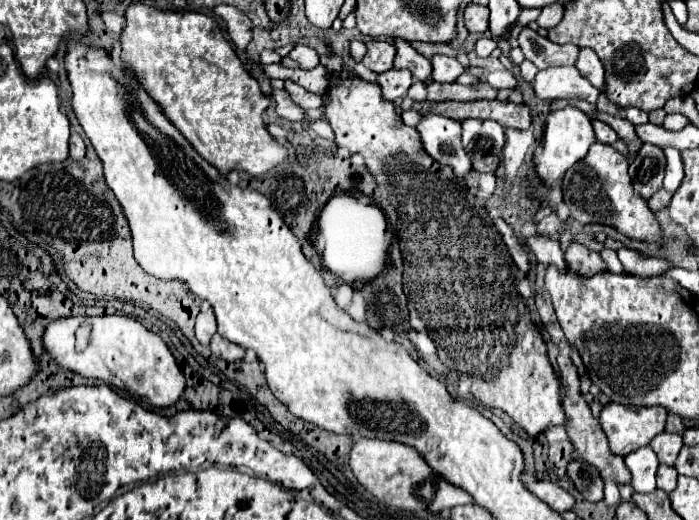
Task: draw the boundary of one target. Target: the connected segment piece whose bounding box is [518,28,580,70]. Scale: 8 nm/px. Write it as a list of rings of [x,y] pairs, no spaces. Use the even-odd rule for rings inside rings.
[[[522,28],[518,36],[518,44],[524,52],[524,56],[538,66],[538,70],[550,68],[550,66],[572,66],[576,62],[576,54],[580,48],[572,44],[552,44],[548,38],[540,36],[538,32],[530,28]]]

